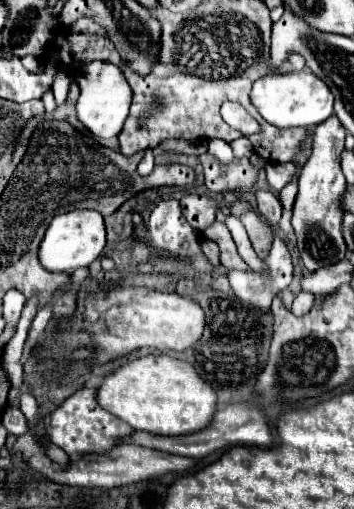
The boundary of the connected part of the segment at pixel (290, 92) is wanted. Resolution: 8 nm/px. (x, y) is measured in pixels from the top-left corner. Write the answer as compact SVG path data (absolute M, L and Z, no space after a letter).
M310 69L298 73L270 73L258 79L252 87L252 103L260 115L276 127L316 127L334 113L334 95L328 85Z

